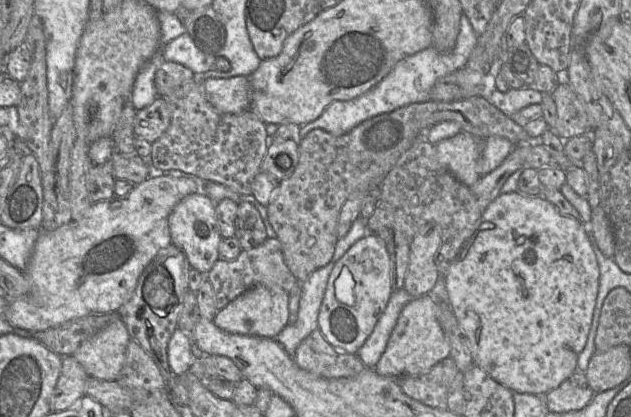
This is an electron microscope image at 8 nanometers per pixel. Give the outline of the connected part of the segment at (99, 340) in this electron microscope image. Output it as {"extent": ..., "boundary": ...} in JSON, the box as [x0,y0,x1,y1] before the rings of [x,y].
{"extent":[72,320,130,381],"boundary":[[[115,320],[85,340],[72,354],[88,376],[104,381],[118,378],[130,336],[122,320]]]}

